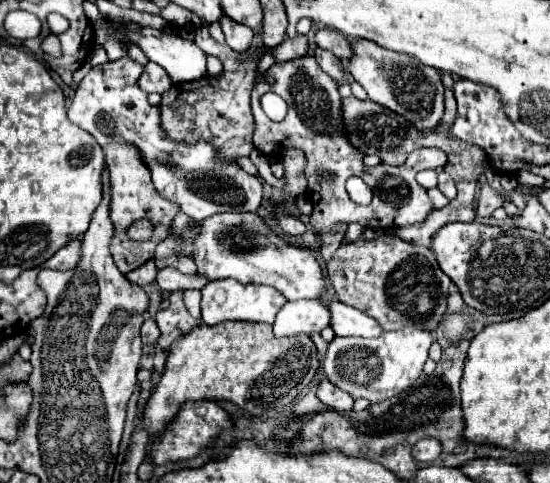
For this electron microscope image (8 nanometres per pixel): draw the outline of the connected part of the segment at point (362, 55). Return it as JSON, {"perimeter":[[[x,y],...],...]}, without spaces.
{"perimeter":[[[354,39],[352,47],[354,57],[350,59],[348,71],[366,89],[374,103],[406,117],[408,121],[414,121],[418,131],[432,131],[438,127],[444,111],[444,85],[438,69],[426,67],[410,55],[384,49],[368,39]]]}

